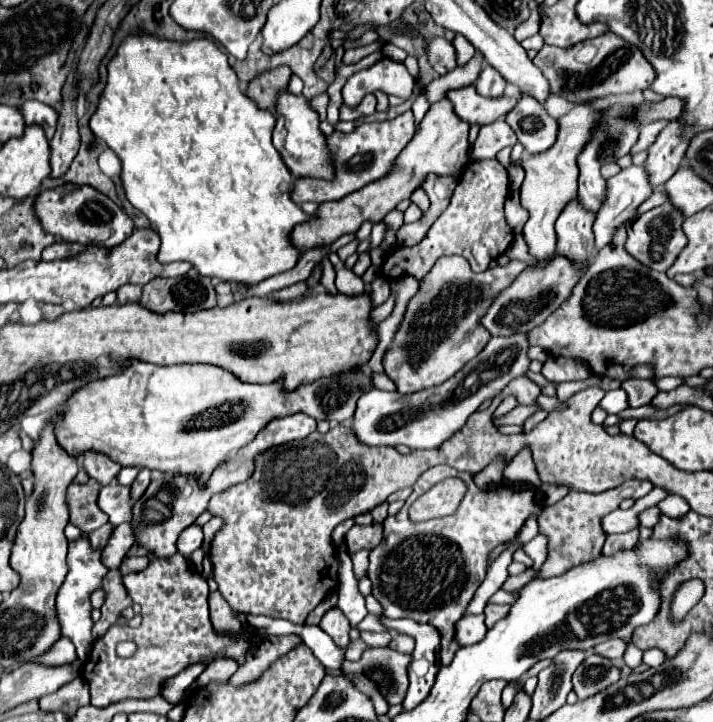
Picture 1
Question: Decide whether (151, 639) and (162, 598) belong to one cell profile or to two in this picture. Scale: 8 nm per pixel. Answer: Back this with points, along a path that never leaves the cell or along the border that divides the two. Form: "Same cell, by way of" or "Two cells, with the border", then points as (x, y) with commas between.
Same cell, by way of (159, 634), (162, 611)

